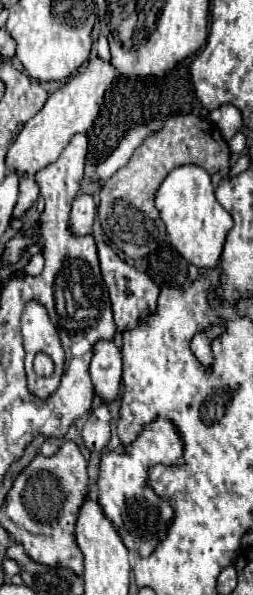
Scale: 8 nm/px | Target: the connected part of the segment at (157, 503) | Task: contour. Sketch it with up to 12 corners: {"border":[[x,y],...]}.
{"border":[[171,422],[101,458],[97,498],[131,554],[149,556],[173,518],[147,486],[181,464]]}

